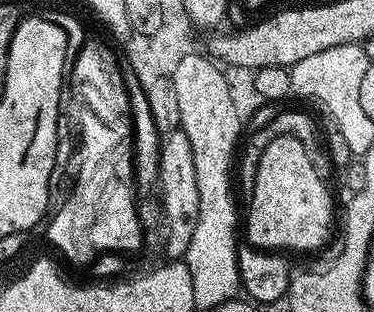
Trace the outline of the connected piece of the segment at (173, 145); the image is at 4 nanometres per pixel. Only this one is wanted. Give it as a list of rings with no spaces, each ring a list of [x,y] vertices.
[[[180,129],[161,140],[158,148],[157,186],[162,186],[162,207],[166,210],[166,256],[170,261],[185,260],[196,221],[200,217],[200,189],[196,186],[196,164],[192,162],[192,145]]]

